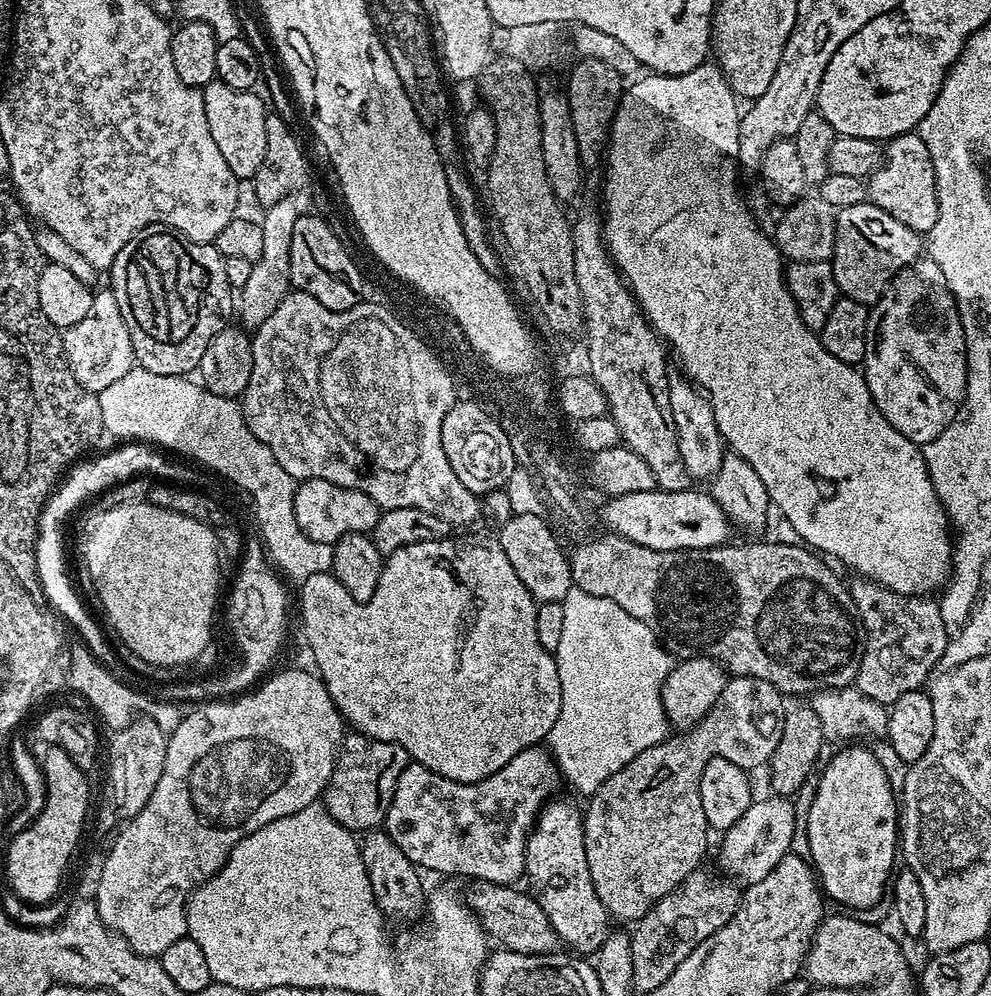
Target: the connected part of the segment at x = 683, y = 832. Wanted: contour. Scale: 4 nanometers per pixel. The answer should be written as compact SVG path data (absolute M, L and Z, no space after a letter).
M732 676L726 682L726 686L722 686L722 694L718 694L718 702L714 702L711 710L695 726L681 731L679 734L669 735L668 739L658 742L658 746L650 746L650 750L642 750L642 754L638 754L638 758L626 762L626 766L622 766L622 770L618 770L618 774L610 774L610 778L606 778L606 782L602 782L602 786L594 789L591 793L593 796L588 800L588 809L585 807L582 812L586 862L590 865L590 882L594 882L594 890L598 894L602 906L606 906L609 917L616 919L617 916L618 919L629 920L629 922L642 919L659 900L666 898L666 894L670 894L670 890L677 888L691 872L697 871L703 865L700 863L703 862L704 855L708 852L710 829L706 822L706 814L702 810L702 770L706 770L706 762L710 762L710 758L715 756L730 758L730 762L734 762L734 766L745 770L760 768L763 764L765 767L778 750L778 742L782 738L782 722L786 711L784 700L785 697L781 692L774 686L770 686L770 682L762 682L762 678Z

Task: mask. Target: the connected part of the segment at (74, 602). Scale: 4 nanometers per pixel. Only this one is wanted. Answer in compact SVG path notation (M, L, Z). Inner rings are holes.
M124 442L119 446L121 448L112 448L101 456L93 455L92 461L88 461L88 458L81 459L61 479L58 487L44 503L38 518L36 535L36 583L39 591L44 591L44 596L48 599L47 607L69 629L72 627L80 635L77 637L92 651L94 659L114 677L121 675L120 656L112 649L112 644L104 637L99 622L88 613L83 598L76 593L76 588L72 585L72 576L68 573L68 560L64 557L64 523L71 518L72 512L78 511L87 500L95 501L101 492L115 484L125 484L127 480L137 478L159 478L168 482L173 479L172 475L176 472L175 466L167 460L169 457L155 447L143 442Z

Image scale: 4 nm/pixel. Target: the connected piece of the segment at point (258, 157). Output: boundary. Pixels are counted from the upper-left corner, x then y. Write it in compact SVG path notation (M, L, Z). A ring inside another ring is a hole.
M219 78L211 80L202 91L206 102L206 122L222 158L226 158L226 166L234 170L237 180L251 181L262 166L262 158L266 158L266 118L270 112L265 97L260 97L256 90L234 90L234 86L226 86L226 82Z

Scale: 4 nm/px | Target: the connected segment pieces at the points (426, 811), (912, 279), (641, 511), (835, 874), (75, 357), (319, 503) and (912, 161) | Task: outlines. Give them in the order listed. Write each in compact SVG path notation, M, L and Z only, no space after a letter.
M537 746L514 754L502 770L490 774L490 778L479 782L454 782L434 774L426 766L409 762L398 778L394 798L383 820L388 836L394 838L398 850L410 858L416 867L428 872L441 872L444 876L469 876L469 881L486 884L517 883L516 879L525 875L524 855L528 845L528 833L531 832L545 803L557 795L562 785L562 772L557 767L552 753L547 747Z
M921 258L909 268L904 268L892 280L890 290L881 296L877 304L871 305L862 371L878 410L882 410L882 418L886 418L898 434L906 434L910 442L921 446L929 444L960 413L968 373L966 338L956 303L946 286L946 278L932 259Z
M648 487L644 492L622 494L611 497L604 508L604 524L609 533L638 542L638 546L650 546L650 550L698 550L717 548L719 544L729 543L728 526L730 519L720 508L718 502L707 491L695 492L691 487L681 492L662 492Z
M844 746L841 747L840 749L841 752L837 754L836 757L833 758L832 761L829 762L828 765L825 766L824 768L824 773L821 774L820 776L820 781L817 782L816 784L816 793L813 794L812 796L812 801L807 805L808 809L810 810L810 816L809 816L809 857L810 857L810 863L818 877L818 883L827 899L829 901L832 900L837 900L838 903L840 904L845 904L846 907L845 909L848 910L856 910L852 908L872 908L875 906L876 903L879 902L880 899L883 898L885 899L886 896L886 889L889 887L890 884L890 877L893 875L894 872L894 867L892 868L892 863L895 862L895 860L898 860L898 796L896 793L896 796L894 793L892 793L892 784L890 781L888 781L888 772L886 769L883 768L882 765L880 765L880 760L878 757L875 756L874 753L871 752L870 749L868 748L852 748L856 746Z
M110 290L97 291L90 302L90 310L82 322L63 329L64 356L68 359L74 378L87 392L99 393L106 390L118 378L122 378L136 364L134 346L130 342L130 330L126 330L126 318L118 310L118 298Z
M305 480L296 486L296 517L298 526L306 538L319 544L336 544L351 532L371 533L378 522L381 509L362 490L338 486L325 480Z
M919 131L907 132L887 141L882 152L880 165L866 180L868 200L886 210L902 226L926 234L938 222L938 190L934 178L934 162L930 160L930 150L922 142Z

